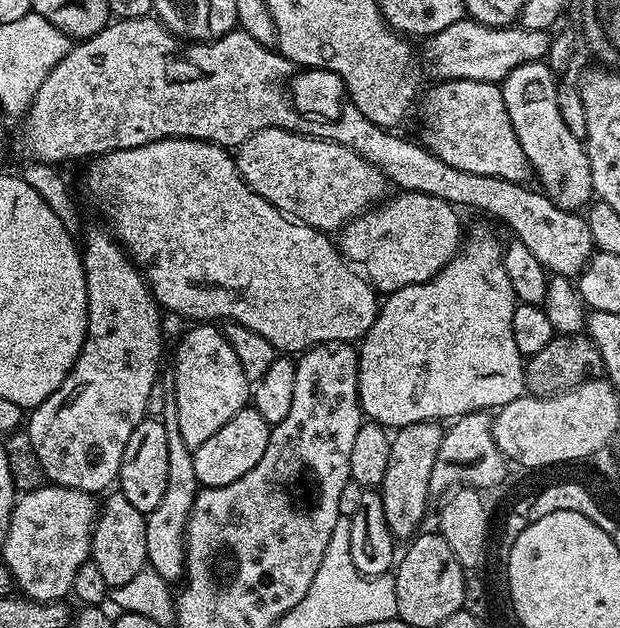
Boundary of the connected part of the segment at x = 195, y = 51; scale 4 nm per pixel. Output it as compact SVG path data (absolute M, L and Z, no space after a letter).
M154 16L112 20L93 37L76 41L68 54L45 77L21 122L23 146L27 149L28 159L60 164L70 158L90 159L114 150L137 148L162 138L192 138L212 142L215 146L237 148L257 131L277 127L307 138L336 142L357 152L357 156L376 166L392 187L399 186L395 188L400 191L412 190L425 196L437 196L456 208L476 206L500 218L515 233L512 235L525 244L533 256L537 256L543 269L552 275L574 279L596 253L586 217L574 210L557 208L557 204L553 204L546 194L538 189L530 190L530 185L501 180L497 176L481 176L477 172L461 172L445 164L445 160L418 141L410 142L394 129L373 124L361 108L350 104L344 105L339 117L334 120L308 118L291 103L287 85L294 72L293 62L272 47L258 44L242 28L236 28L214 42L187 42L181 45L180 39L169 33Z

